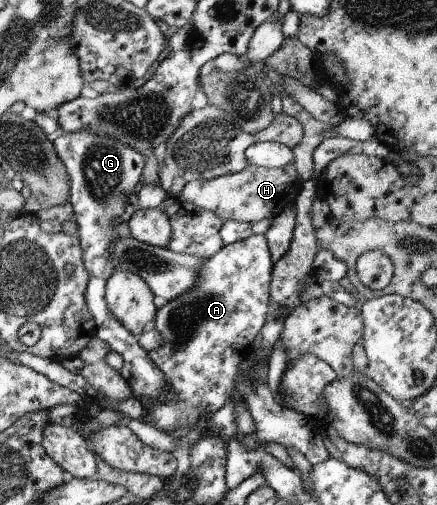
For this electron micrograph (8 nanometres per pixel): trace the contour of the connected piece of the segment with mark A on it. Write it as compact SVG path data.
M259 234L251 236L249 239L225 246L219 253L216 253L212 258L208 258L201 269L199 270L199 278L193 285L193 287L186 291L179 298L168 301L166 305L160 307L159 315L156 315L154 328L163 337L163 343L156 349L148 352L148 356L151 357L151 361L164 373L165 381L167 382L167 394L160 394L159 396L152 396L150 399L139 399L143 407L143 422L151 424L159 431L181 435L180 429L190 430L200 423L203 424L206 421L205 414L218 412L228 401L231 399L232 390L237 387L237 378L239 377L239 371L243 360L247 357L248 352L253 351L253 344L256 341L260 341L263 328L266 326L266 317L268 315L268 307L271 297L271 283L273 281L272 275L274 275L274 263L271 259L270 247L267 243L267 237Z

